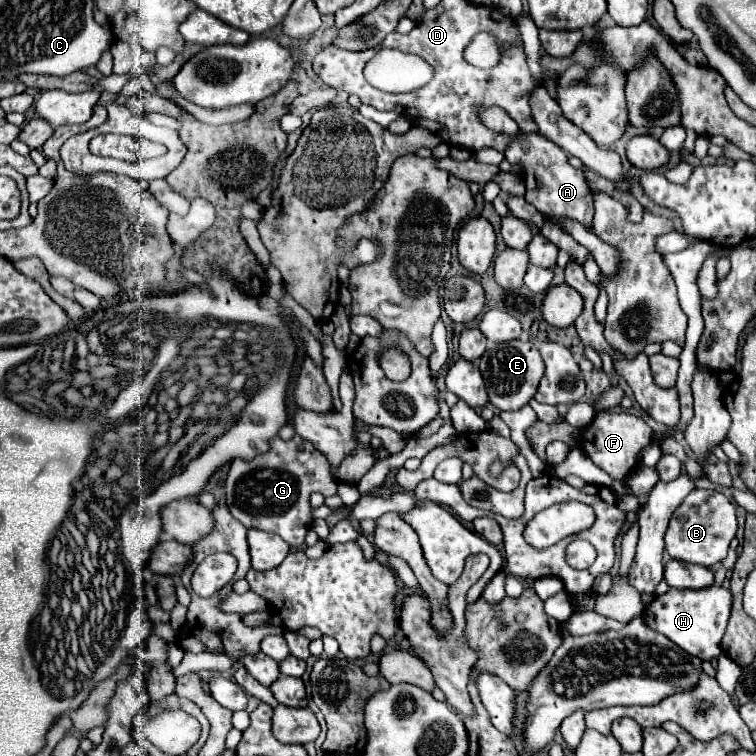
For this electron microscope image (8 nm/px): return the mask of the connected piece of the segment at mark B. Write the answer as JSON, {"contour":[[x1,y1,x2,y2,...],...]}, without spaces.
{"contour":[[693,490,675,510,669,522,669,530,665,534,665,550,675,560,701,564,709,568,727,556,729,542,733,540,735,532,737,532,737,518,731,500,715,490]]}

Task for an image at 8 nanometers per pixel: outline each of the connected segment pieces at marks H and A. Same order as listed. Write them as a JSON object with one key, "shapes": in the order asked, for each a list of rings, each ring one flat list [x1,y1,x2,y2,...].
{"shapes":[[[709,586,707,590,675,590,669,588,667,594,657,596,649,606,647,606,647,616,645,622,665,634,671,642,675,642,679,648,689,652,691,656,697,656,701,660,713,660,721,654,719,642,723,638,729,612,731,612,731,602,733,596,727,588,723,586]],[[489,108,483,112,483,122,495,132,507,134,511,140,511,146,505,150,505,158,511,164,521,166,523,182,525,182,525,198,531,202,539,212,543,214,555,214,555,216,569,216,575,218,577,222,591,226,593,220,593,206,591,206,591,186,585,178,585,172,579,168,573,168,569,164,569,158,565,150,555,146,551,140,541,136,539,132,535,134,519,134,517,122,509,114,497,114,497,110]]]}

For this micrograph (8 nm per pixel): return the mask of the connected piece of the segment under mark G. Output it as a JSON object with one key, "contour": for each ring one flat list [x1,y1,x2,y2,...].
{"contour":[[295,436,291,440,275,438,271,450,251,462,233,460,225,480,225,502,235,520,245,528,279,534,291,548,301,548,311,526,309,496,313,492,335,494,337,480,327,458,311,442]]}

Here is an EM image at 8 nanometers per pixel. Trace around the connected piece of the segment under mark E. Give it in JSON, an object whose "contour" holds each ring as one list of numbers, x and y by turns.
{"contour":[[511,340,511,342,489,346,485,354,479,358,477,366,485,378,489,402,499,410,519,410,525,404,529,404,545,372,545,366,537,348,531,342,523,342,523,340]]}

